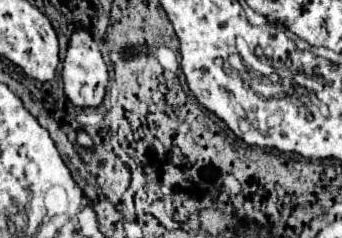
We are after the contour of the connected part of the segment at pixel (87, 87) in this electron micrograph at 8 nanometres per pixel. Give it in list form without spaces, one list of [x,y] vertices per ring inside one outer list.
[[[76,24],[76,30],[72,32],[72,36],[68,40],[68,52],[64,58],[61,80],[64,80],[66,96],[76,106],[98,106],[104,98],[106,84],[108,84],[108,68],[102,60],[96,40],[92,38],[92,32],[80,24]]]

